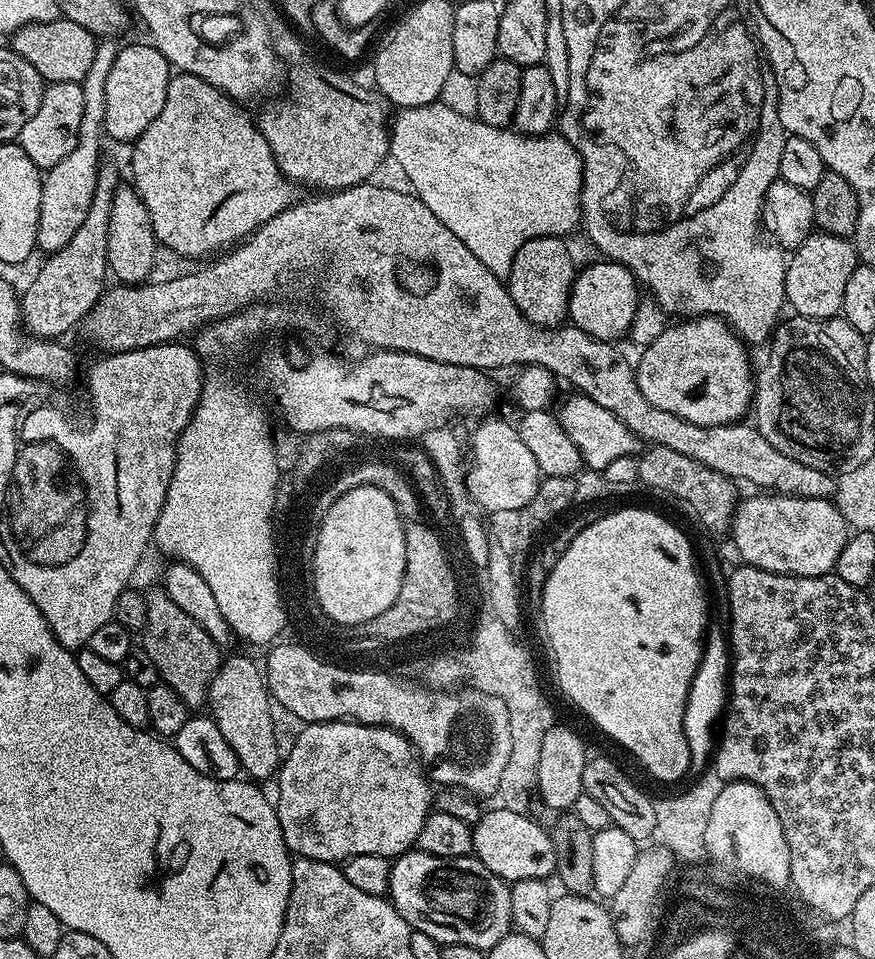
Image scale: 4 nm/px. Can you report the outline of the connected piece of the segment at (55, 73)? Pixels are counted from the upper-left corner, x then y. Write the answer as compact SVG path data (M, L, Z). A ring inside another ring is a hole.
M63 18L42 24L28 24L13 32L10 36L10 47L17 52L48 84L58 82L74 82L79 84L82 78L86 78L90 66L94 62L97 37L90 34L90 30L82 30L78 22L70 22Z

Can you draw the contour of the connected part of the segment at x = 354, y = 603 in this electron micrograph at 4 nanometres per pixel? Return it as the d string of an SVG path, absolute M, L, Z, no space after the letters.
M360 485L341 494L325 512L317 530L316 549L313 552L315 579L320 588L320 600L325 600L328 612L339 626L355 626L370 618L378 618L382 610L390 610L406 570L406 540L403 524L390 496L372 485Z

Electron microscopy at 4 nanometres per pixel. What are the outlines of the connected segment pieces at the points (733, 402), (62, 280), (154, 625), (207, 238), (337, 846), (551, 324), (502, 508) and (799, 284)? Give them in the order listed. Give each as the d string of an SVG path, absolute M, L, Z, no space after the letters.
M698 316L695 318L685 319L683 322L676 322L673 326L665 327L662 334L658 334L658 338L654 338L654 342L650 342L650 346L643 349L639 353L640 361L635 361L636 381L638 382L638 390L642 390L642 394L650 401L650 406L658 406L658 410L666 410L669 414L678 414L678 418L686 418L686 422L694 422L698 426L722 426L723 424L734 424L745 419L744 416L749 415L750 409L754 404L754 368L748 365L748 352L745 341L733 332L732 327L719 316Z
M108 162L99 168L94 200L77 233L60 251L51 253L26 292L21 295L21 321L25 331L37 339L59 339L76 327L97 303L108 279L110 202L120 187L119 170Z
M162 586L147 589L144 597L146 626L142 633L142 646L146 654L150 654L154 666L158 666L161 681L176 691L187 708L203 709L208 703L208 688L222 663L221 645L210 638L210 634L206 634L206 630L202 630L202 626L198 626L190 614L186 614L186 610L181 610Z
M182 72L173 75L168 82L166 102L162 102L162 114L158 114L158 118L154 118L154 122L150 122L150 126L146 126L143 134L131 145L133 180L131 180L131 183L150 214L150 222L154 226L157 241L163 247L165 244L170 251L177 252L180 256L208 256L211 252L218 251L219 248L222 248L221 250L227 249L229 246L251 236L257 228L261 228L263 224L270 222L270 218L282 214L282 210L286 210L290 205L297 203L297 185L282 174L278 162L274 162L274 154L270 150L266 138L261 134L259 127L253 121L251 124L240 113L240 108L241 105L233 100L231 96L219 92L214 86L210 86L210 82L202 82L202 78L198 78L194 74Z
M327 720L317 724L304 724L301 729L292 744L292 749L289 752L287 750L283 757L278 771L280 789L277 790L276 796L274 795L278 822L282 826L282 834L286 838L289 853L305 860L321 860L327 864L336 864L358 854L378 854L395 858L409 851L415 845L418 833L422 831L422 822L426 822L429 812L434 808L433 785L426 775L425 765L418 759L411 742L393 728L385 728L382 724L358 724L354 720Z
M539 236L538 238L530 238L527 242L520 247L518 254L514 254L512 259L512 269L506 278L506 287L510 298L514 298L514 306L518 306L518 310L522 310L522 314L530 321L531 324L537 324L539 328L558 328L565 323L568 315L568 296L572 292L572 284L576 281L576 273L578 271L577 265L572 265L572 256L568 253L568 248L564 245L565 241L559 236Z
M484 418L479 421L476 433L472 436L472 470L466 476L466 492L471 495L488 514L518 511L534 497L542 479L534 454L518 434L516 424L504 420Z
M813 231L787 257L784 270L784 299L795 315L815 320L831 320L841 315L846 294L846 282L854 274L858 257L856 245L843 236L831 236Z

